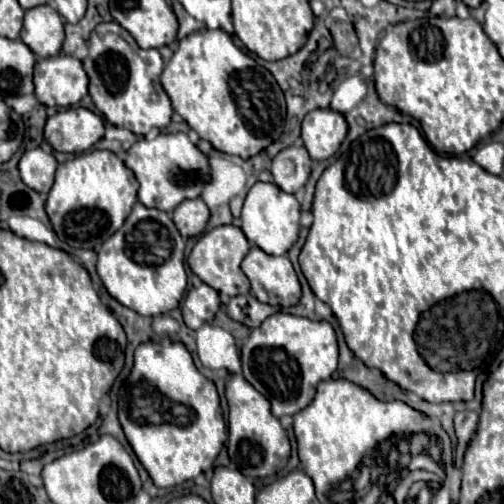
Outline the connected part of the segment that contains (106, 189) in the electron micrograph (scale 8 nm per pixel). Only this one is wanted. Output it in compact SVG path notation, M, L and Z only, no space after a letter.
M93 150L75 156L57 166L55 184L47 198L47 214L53 228L65 244L73 248L99 250L101 244L113 236L137 202L135 174L109 150Z

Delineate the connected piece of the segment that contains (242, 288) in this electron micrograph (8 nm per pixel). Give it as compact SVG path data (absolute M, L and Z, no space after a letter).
M229 224L229 226L217 226L209 232L205 232L197 244L193 246L191 254L189 254L189 268L211 288L215 288L221 294L227 296L237 296L237 294L249 294L249 280L241 270L241 260L245 258L245 254L249 252L249 242L245 238L245 234L241 232L241 228Z

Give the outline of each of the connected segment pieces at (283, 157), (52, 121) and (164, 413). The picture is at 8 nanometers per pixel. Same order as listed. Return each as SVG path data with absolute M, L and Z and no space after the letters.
M289 146L281 150L273 158L271 172L273 172L275 184L283 192L295 194L297 190L301 190L307 184L309 172L311 172L311 158L305 152L305 146Z
M67 108L47 118L45 140L57 152L85 152L105 134L103 118L87 108Z
M181 342L139 344L127 390L119 402L121 428L159 488L171 488L207 472L227 440L217 388L195 368L189 350Z

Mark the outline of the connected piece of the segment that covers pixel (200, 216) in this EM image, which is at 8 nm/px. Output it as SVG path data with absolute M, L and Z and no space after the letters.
M201 198L195 200L183 200L173 214L175 226L179 228L183 238L189 236L199 236L209 220L209 208L205 206L205 202Z

